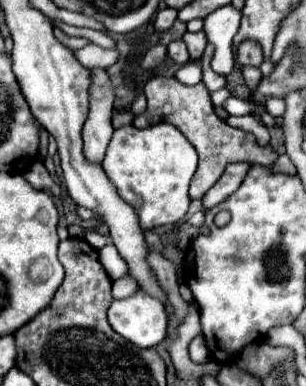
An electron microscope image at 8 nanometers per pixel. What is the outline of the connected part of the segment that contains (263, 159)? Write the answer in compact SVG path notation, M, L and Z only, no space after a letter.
M153 77L147 81L143 91L147 97L147 109L143 115L135 117L133 125L149 127L149 125L157 125L157 123L171 123L189 139L189 143L199 153L199 169L191 181L191 189L189 189L191 199L201 199L219 181L227 163L249 161L249 163L271 165L277 159L277 155L271 151L269 145L259 147L251 133L235 129L215 115L215 111L211 107L211 99L209 99L209 89L205 87L203 81L193 87L187 87L187 85L181 85L175 77Z

